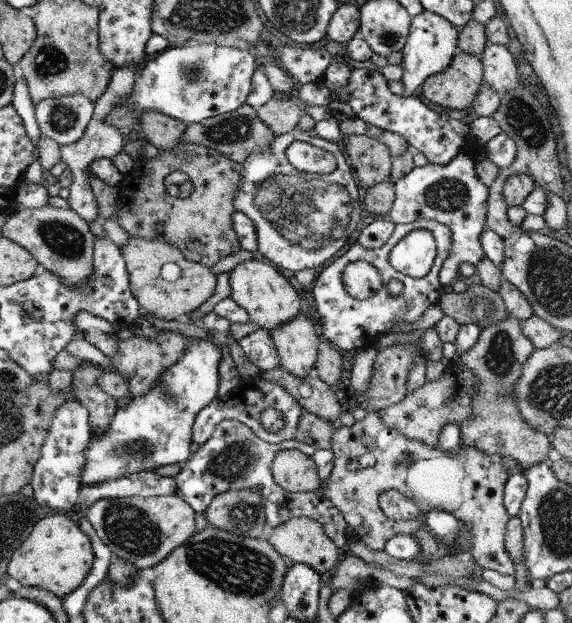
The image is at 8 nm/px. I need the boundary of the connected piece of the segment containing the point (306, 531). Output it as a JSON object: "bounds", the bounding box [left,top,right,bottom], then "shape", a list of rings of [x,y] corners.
{"bounds":[265,517,345,575],"shape":[[[299,517],[292,518],[278,529],[267,530],[265,535],[266,540],[269,541],[279,554],[286,558],[290,564],[303,563],[310,566],[318,575],[323,575],[326,572],[333,572],[345,551],[339,550],[334,542],[329,540],[325,534],[323,527],[318,521]]]}

